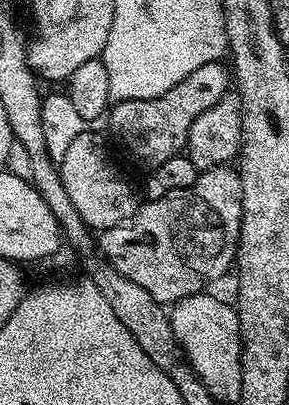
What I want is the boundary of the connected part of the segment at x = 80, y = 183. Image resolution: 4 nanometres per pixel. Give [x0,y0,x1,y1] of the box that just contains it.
[57,132,135,232]

